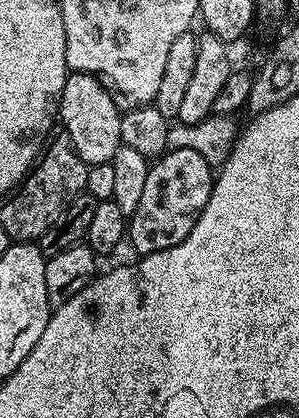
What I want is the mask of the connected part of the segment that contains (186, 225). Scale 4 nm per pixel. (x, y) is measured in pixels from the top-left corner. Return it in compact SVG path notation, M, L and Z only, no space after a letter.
M169 148L155 158L148 166L142 199L126 225L127 244L132 244L137 254L143 255L166 251L182 243L182 239L190 235L194 223L198 223L210 199L213 180L214 169L196 151Z

